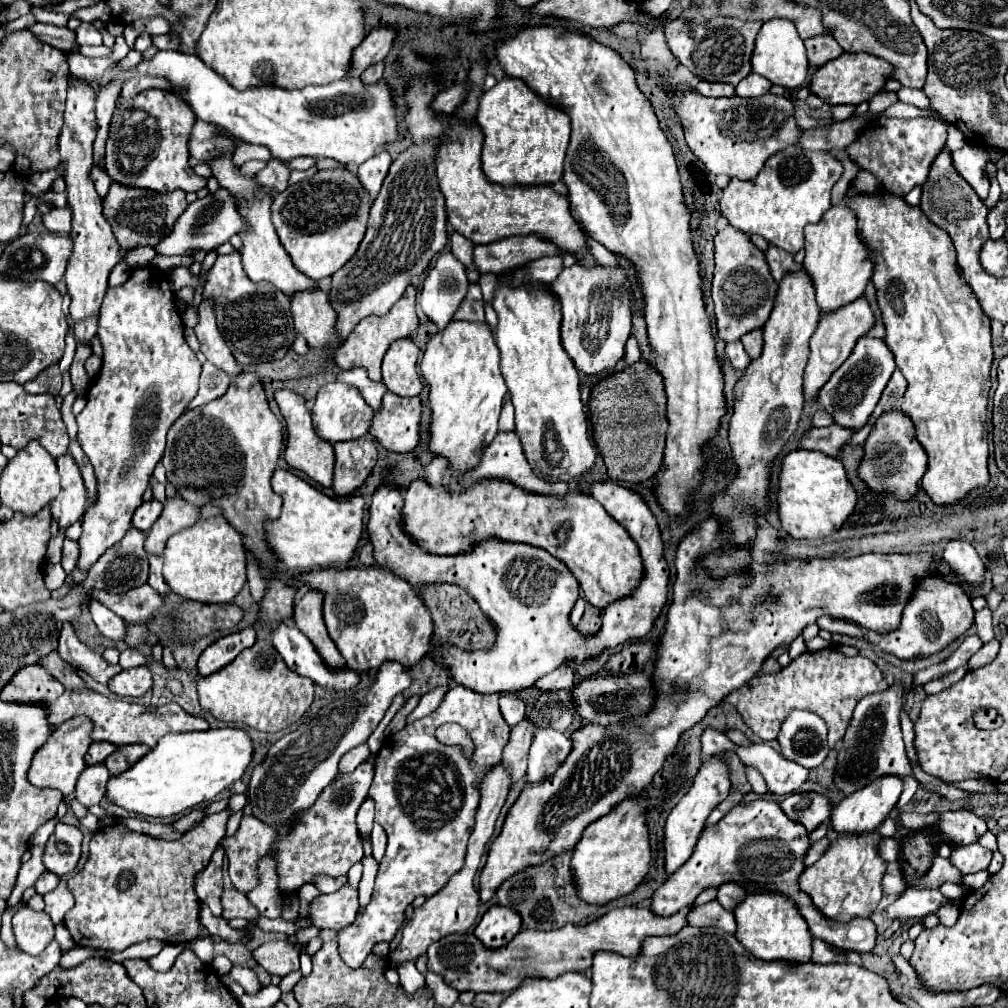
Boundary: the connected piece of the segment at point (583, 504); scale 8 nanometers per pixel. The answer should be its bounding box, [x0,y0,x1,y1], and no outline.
[402,479,644,609]

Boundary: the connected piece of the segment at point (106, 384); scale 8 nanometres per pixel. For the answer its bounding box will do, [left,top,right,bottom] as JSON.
[76,267,202,571]

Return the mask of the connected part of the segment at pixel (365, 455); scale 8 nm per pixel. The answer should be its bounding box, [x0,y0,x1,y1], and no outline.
[332,437,378,497]

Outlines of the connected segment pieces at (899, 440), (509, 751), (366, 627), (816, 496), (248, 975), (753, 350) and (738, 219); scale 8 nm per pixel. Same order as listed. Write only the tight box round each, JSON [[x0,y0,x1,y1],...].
[[858,409,926,501],[502,719,534,783],[296,567,434,673],[776,449,856,539],[222,965,260,993],[740,329,762,359],[720,145,842,253]]

